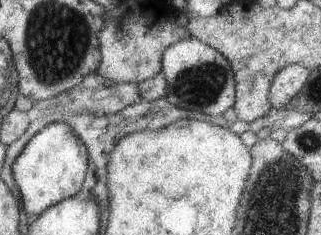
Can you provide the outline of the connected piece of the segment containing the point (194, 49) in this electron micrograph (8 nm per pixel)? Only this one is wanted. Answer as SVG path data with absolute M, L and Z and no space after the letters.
M197 37L177 41L164 52L163 72L168 82L166 97L179 108L221 116L237 102L237 79L231 61Z

